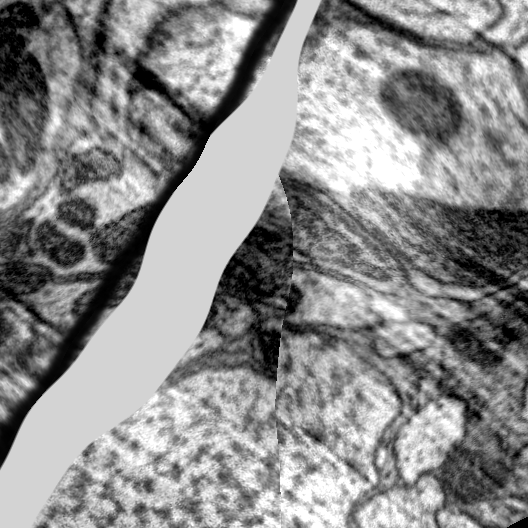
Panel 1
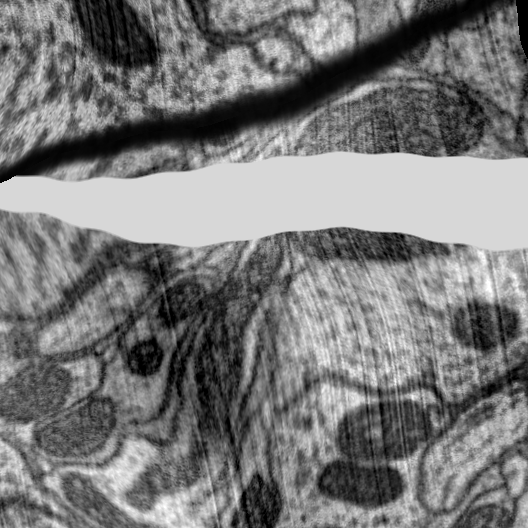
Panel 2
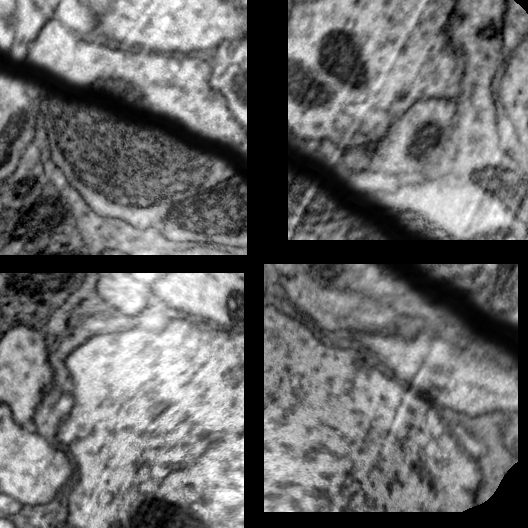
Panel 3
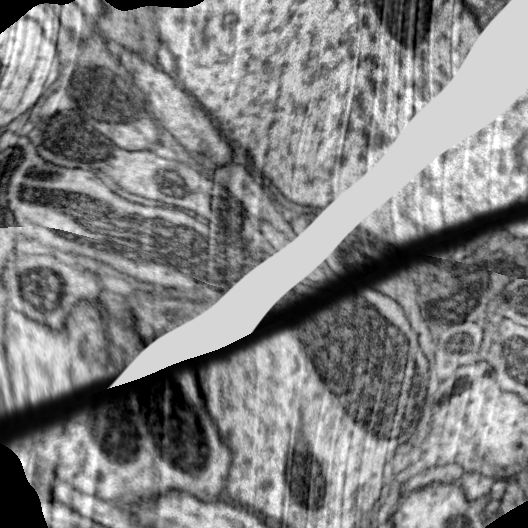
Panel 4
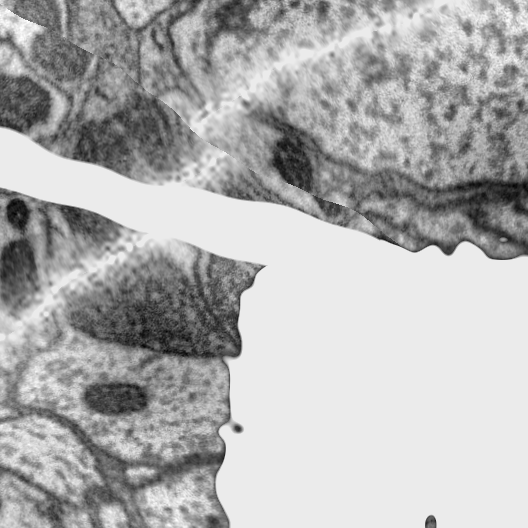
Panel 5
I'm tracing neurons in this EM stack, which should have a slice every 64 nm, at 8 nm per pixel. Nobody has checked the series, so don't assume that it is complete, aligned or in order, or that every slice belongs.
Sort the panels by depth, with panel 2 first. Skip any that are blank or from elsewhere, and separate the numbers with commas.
2, 4, 3, 1, 5

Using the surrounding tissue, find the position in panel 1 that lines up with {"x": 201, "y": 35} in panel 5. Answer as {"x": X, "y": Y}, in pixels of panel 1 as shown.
{"x": 360, "y": 411}

